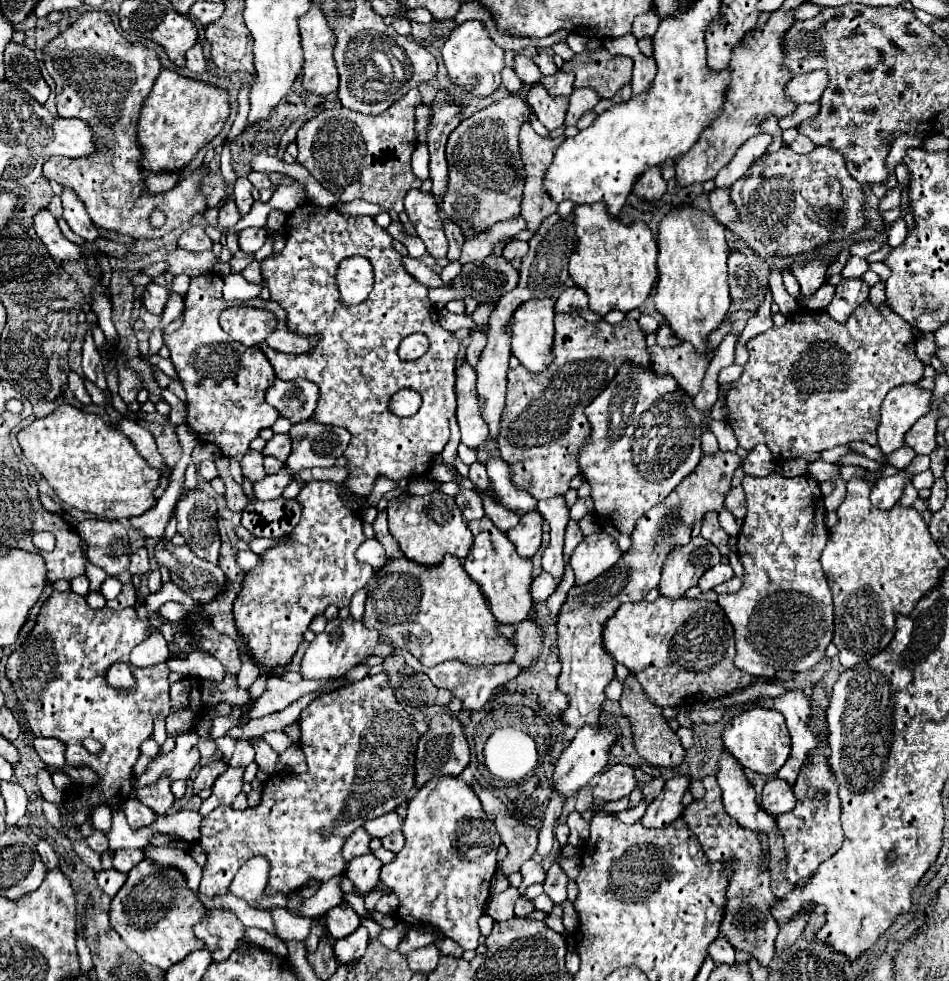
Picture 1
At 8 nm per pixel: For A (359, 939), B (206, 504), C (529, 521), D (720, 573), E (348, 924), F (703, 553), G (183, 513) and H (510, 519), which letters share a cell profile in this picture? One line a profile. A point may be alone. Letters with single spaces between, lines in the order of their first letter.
A
B G
C
D
E
F
H

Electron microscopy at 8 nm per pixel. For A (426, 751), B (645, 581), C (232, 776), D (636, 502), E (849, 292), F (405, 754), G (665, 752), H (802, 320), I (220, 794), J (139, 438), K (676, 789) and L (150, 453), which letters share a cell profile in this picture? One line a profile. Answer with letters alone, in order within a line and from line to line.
A
B
C I
D
E
F
G
H
J L
K

